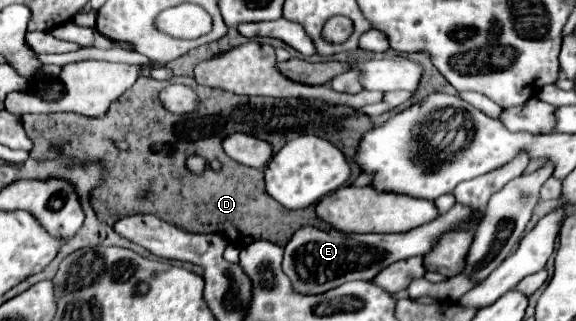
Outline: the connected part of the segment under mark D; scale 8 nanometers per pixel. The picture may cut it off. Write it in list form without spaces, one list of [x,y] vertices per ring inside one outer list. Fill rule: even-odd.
[[[138,78],[136,84],[118,100],[110,106],[108,114],[100,116],[100,118],[88,118],[88,116],[80,116],[80,114],[34,114],[34,116],[24,116],[24,126],[26,132],[30,136],[30,140],[34,142],[34,148],[30,150],[32,158],[56,158],[58,156],[58,146],[64,150],[64,154],[72,156],[72,158],[104,158],[106,160],[106,180],[102,186],[98,186],[94,190],[92,196],[92,206],[98,214],[98,218],[102,222],[108,222],[110,226],[114,226],[118,220],[132,216],[132,214],[144,214],[144,212],[152,212],[168,222],[174,222],[178,226],[184,226],[190,232],[222,232],[224,236],[228,236],[230,244],[242,248],[248,246],[250,242],[258,240],[258,238],[266,238],[278,246],[286,246],[290,236],[294,234],[294,230],[298,230],[300,226],[306,224],[314,224],[314,226],[326,226],[330,228],[330,224],[322,222],[316,216],[314,208],[306,208],[306,210],[286,210],[284,206],[280,206],[276,200],[272,200],[266,190],[264,190],[264,170],[254,170],[248,166],[238,164],[232,158],[226,158],[226,152],[222,148],[222,140],[234,132],[244,132],[250,136],[256,136],[260,140],[266,140],[272,144],[274,152],[278,152],[286,142],[302,136],[302,134],[314,134],[320,136],[328,142],[332,142],[334,146],[338,146],[348,158],[350,162],[354,160],[354,154],[358,150],[360,138],[374,128],[374,122],[368,114],[354,110],[350,106],[332,106],[320,100],[304,100],[304,98],[264,98],[264,96],[236,96],[230,94],[222,88],[206,88],[206,86],[198,86],[192,78],[172,78],[170,82],[158,82],[154,78]],[[166,84],[186,84],[192,86],[194,92],[200,98],[200,106],[198,110],[190,112],[190,114],[174,114],[168,112],[162,102],[158,100],[160,90]],[[120,140],[126,140],[130,144],[128,150],[120,150],[116,144]],[[156,144],[168,144],[172,146],[170,152],[156,152],[154,146]],[[192,154],[200,154],[206,158],[208,166],[204,170],[204,174],[192,174],[186,168],[186,158]],[[144,188],[152,188],[154,196],[144,200],[138,196],[140,190]]]

